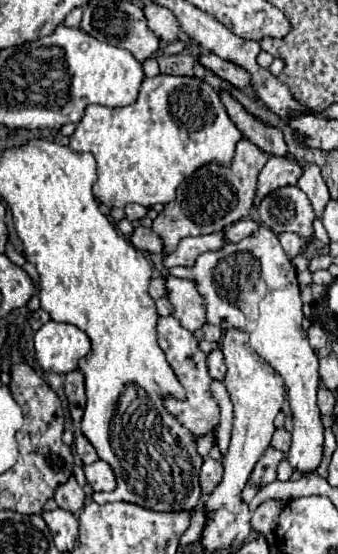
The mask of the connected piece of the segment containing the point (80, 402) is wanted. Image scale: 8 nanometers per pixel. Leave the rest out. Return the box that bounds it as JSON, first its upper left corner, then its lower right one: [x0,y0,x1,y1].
[64,369,86,421]

